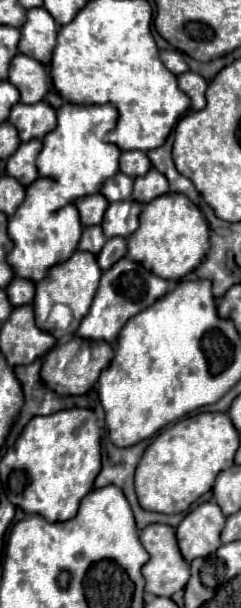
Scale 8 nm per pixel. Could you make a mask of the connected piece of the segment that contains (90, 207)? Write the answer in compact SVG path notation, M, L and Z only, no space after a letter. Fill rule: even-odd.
M94 193L94 195L86 195L86 197L76 199L74 205L80 211L82 225L98 225L98 223L102 223L104 209L108 207L108 201L106 201L104 195Z

